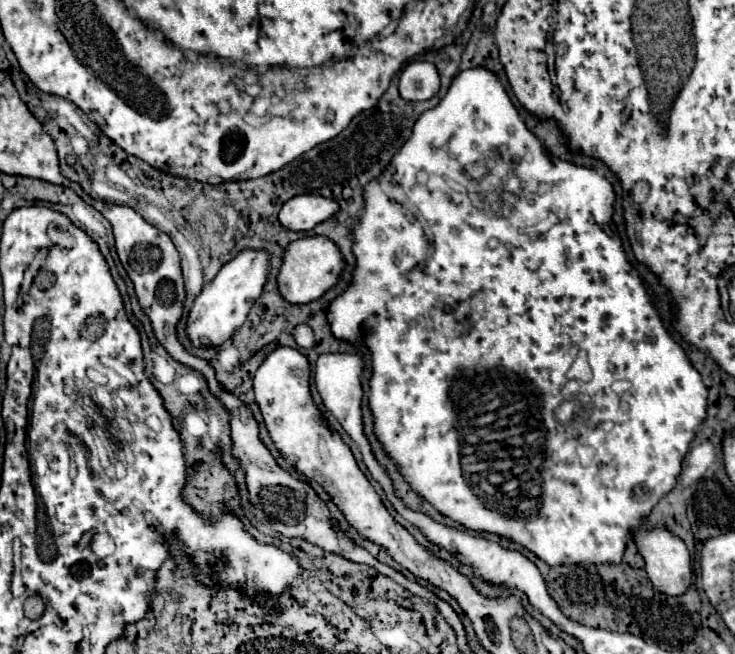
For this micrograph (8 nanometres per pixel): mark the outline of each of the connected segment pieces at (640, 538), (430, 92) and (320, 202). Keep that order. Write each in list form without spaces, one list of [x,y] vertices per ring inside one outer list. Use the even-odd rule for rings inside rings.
[[[650,528],[650,530],[636,532],[634,542],[646,562],[646,574],[648,574],[650,582],[660,592],[670,594],[670,596],[678,596],[678,594],[686,592],[686,588],[690,586],[690,580],[692,580],[690,554],[688,554],[686,544],[676,534],[672,534],[668,528]]]
[[[412,62],[400,74],[400,96],[404,100],[428,100],[440,90],[440,74],[430,62]]]
[[[302,194],[288,200],[280,210],[280,224],[288,230],[312,230],[316,224],[332,218],[340,210],[334,198],[324,198],[318,194]]]

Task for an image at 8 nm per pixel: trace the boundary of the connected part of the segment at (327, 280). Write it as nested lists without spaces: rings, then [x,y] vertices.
[[[324,236],[302,238],[302,240],[292,242],[286,248],[284,264],[282,264],[280,276],[278,276],[278,288],[288,302],[308,304],[308,302],[320,298],[322,294],[326,294],[340,280],[344,268],[346,268],[346,262],[340,254],[340,248],[330,238],[324,238]]]

